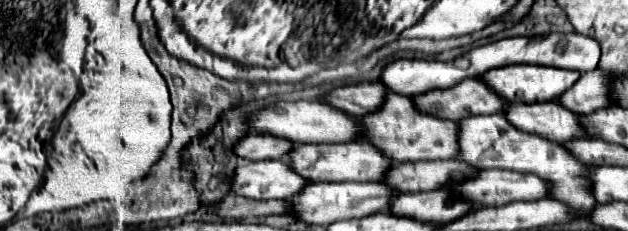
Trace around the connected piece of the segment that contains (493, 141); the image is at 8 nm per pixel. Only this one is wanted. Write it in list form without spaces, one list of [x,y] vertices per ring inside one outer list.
[[[500,114],[472,116],[472,118],[460,120],[458,144],[460,144],[460,154],[456,154],[456,160],[464,160],[472,168],[502,168],[502,170],[516,170],[522,174],[536,174],[548,184],[546,198],[568,202],[568,208],[576,208],[576,212],[580,210],[590,212],[596,204],[596,200],[590,194],[586,164],[576,160],[560,144],[516,130]]]

